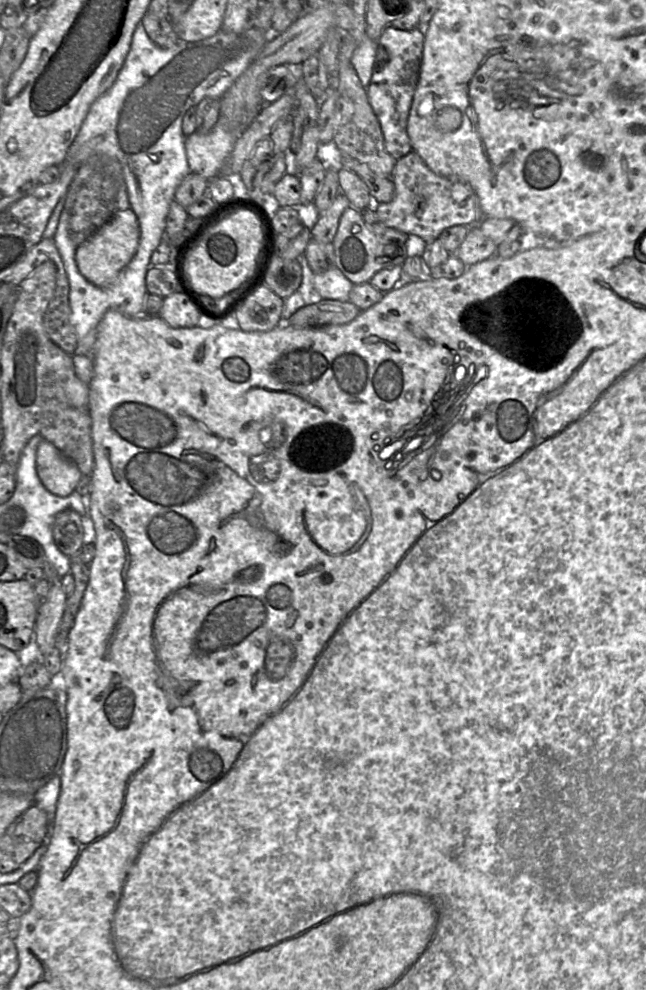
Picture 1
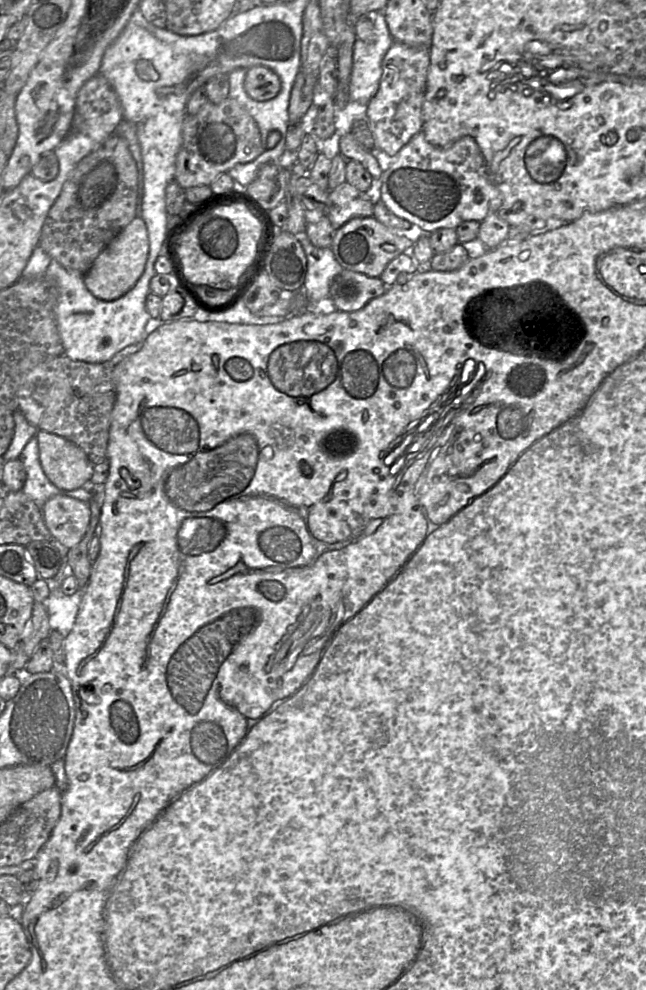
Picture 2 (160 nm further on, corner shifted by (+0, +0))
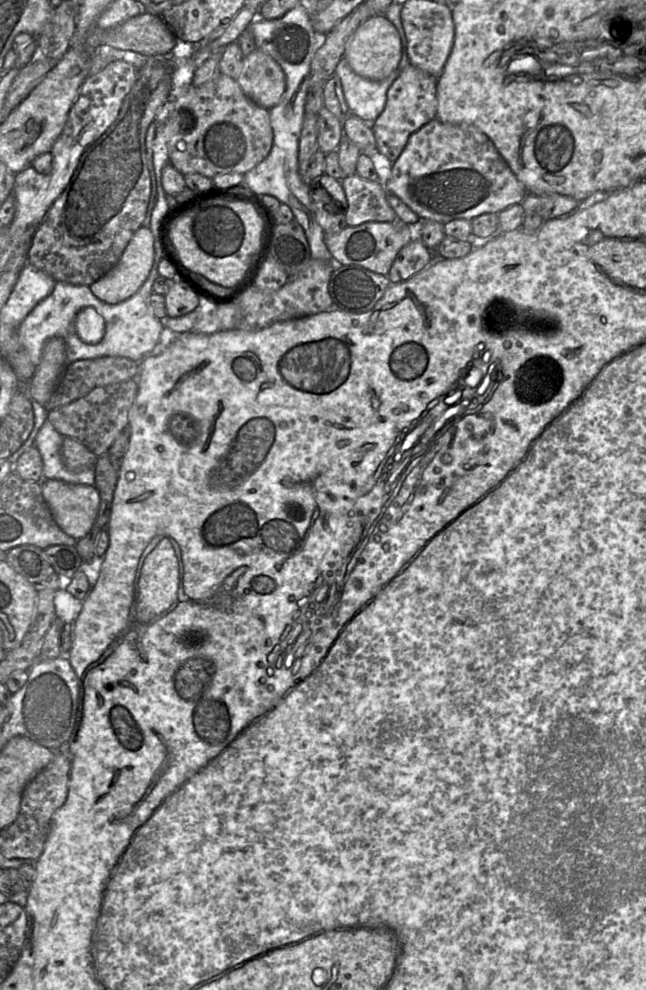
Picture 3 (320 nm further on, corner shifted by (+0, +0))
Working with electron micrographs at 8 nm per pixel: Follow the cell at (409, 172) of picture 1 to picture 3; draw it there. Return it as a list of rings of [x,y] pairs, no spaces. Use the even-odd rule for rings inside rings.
[[[438,118],[430,121],[413,133],[408,139],[407,145],[399,158],[393,163],[392,175],[387,183],[386,190],[389,194],[394,194],[400,198],[412,211],[421,219],[439,222],[443,225],[456,219],[466,219],[472,221],[485,213],[499,213],[514,204],[520,204],[527,195],[524,185],[516,178],[503,156],[499,153],[491,139],[480,129],[472,124],[450,124],[443,123]]]

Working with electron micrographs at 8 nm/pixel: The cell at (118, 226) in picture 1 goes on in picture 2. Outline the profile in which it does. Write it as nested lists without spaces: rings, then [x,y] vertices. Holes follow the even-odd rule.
[[[134,218],[100,253],[84,274],[89,292],[103,301],[114,301],[130,291],[143,274],[149,253],[149,237],[143,219]]]

